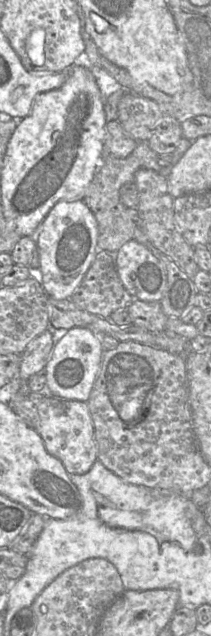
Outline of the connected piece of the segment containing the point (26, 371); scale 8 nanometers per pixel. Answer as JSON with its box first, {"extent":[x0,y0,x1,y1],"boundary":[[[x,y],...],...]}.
{"extent":[19,329,54,381],"boundary":[[[49,329],[35,337],[21,354],[19,377],[27,381],[32,375],[43,373],[53,348],[54,339]]]}

